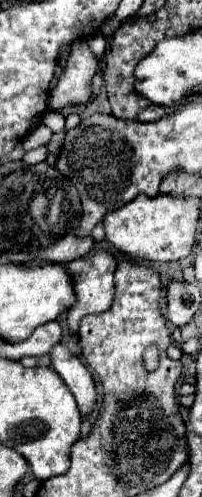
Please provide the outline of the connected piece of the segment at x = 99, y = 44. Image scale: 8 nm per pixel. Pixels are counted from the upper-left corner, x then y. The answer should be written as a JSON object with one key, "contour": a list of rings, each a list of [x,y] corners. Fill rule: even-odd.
{"contour":[[[98,32],[96,36],[92,36],[92,38],[88,38],[88,40],[90,40],[90,50],[92,50],[92,54],[94,54],[96,58],[103,56],[106,48],[106,38]]]}

